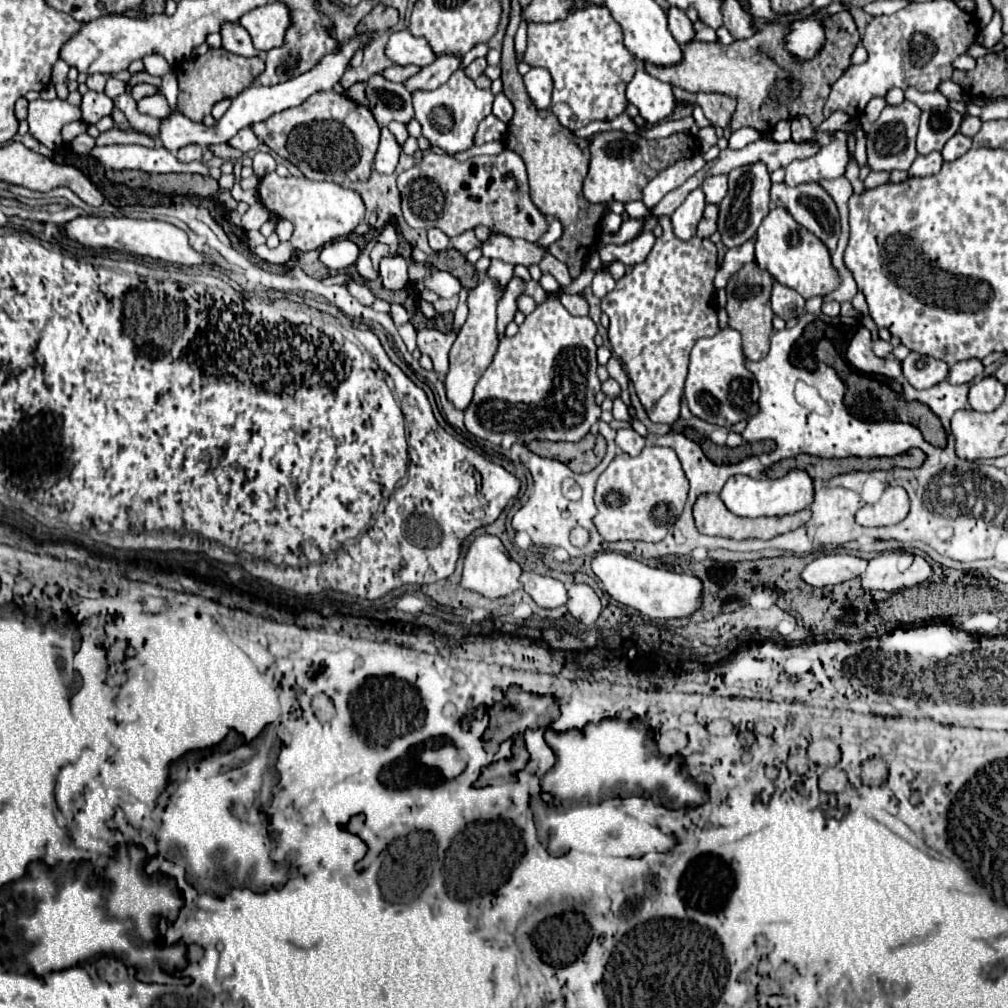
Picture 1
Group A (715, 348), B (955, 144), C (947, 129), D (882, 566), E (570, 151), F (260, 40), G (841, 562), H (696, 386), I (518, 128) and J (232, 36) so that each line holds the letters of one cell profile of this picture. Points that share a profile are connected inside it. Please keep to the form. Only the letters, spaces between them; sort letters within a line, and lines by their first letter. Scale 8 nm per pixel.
A H
B
C
D
E I
F
G
J

